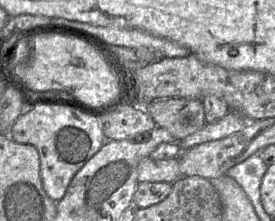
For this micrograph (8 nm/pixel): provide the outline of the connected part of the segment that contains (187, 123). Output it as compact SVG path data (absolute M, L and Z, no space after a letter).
M159 99L142 107L156 126L166 129L177 140L185 139L207 124L200 99Z

